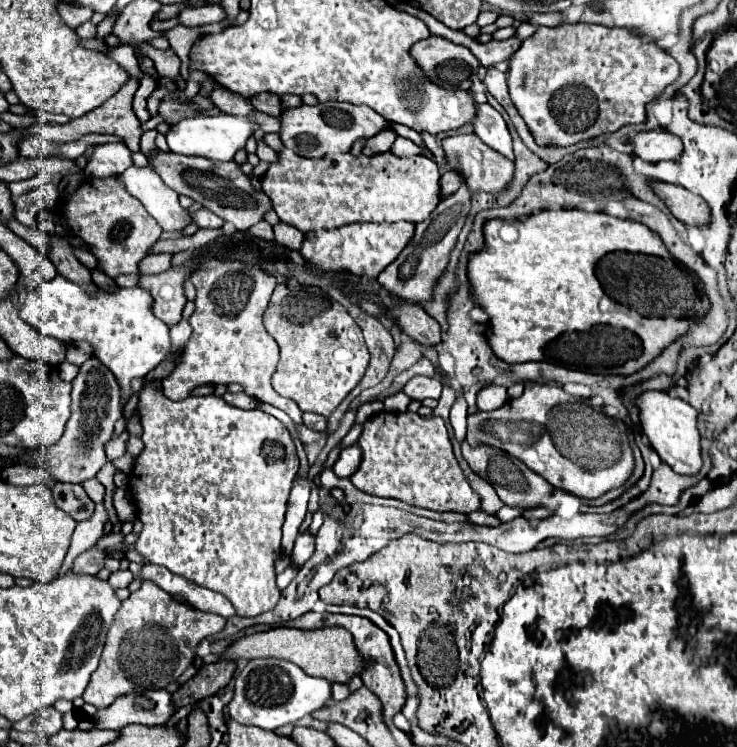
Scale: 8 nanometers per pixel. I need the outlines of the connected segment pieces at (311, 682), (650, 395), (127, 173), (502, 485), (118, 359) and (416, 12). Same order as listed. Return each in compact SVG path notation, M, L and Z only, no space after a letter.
M262 658L250 660L238 674L234 696L228 702L230 718L240 724L252 724L266 730L276 730L284 724L294 724L306 714L322 708L330 700L330 682L324 678L308 676L292 662Z
M646 390L640 396L636 396L636 408L642 432L648 436L650 446L658 452L662 462L666 462L678 474L696 474L702 466L702 460L700 460L700 434L696 428L696 412L692 410L692 406L680 398L670 398L668 392Z
M132 164L116 178L132 196L144 204L150 216L154 216L164 230L182 230L190 224L188 210L180 206L178 194L170 190L162 178L150 170L150 166L138 168Z
M462 442L462 456L466 458L472 472L478 474L480 478L484 478L488 484L492 484L492 488L496 490L500 500L508 506L536 508L536 506L540 506L542 498L552 492L552 486L546 480L542 480L538 474L534 474L530 468L526 468L522 462L518 462L516 458L510 458L508 454L502 454L500 450L494 450L490 446L472 448L472 446L468 446L468 442Z
M62 274L56 278L44 282L40 288L28 292L26 300L22 302L20 308L20 318L40 330L46 336L54 336L61 342L88 342L94 348L94 358L98 358L118 380L122 392L124 392L124 404L130 400L130 384L136 378L144 378L150 370L154 370L164 356L170 350L170 336L168 336L168 326L158 320L152 312L154 298L146 288L134 286L134 288L116 288L116 290L102 290L96 288L94 292L88 292L82 284L70 282Z
M402 2L396 4L396 8L398 8L398 10L404 10L404 12L408 12L408 14L412 14L412 16L416 16L416 18L420 18L420 20L432 30L432 34L444 36L444 38L452 40L454 44L464 44L466 48L470 48L472 54L482 62L484 68L490 68L490 66L502 62L502 60L510 58L512 52L518 50L518 46L520 46L520 40L516 40L516 38L508 38L508 40L500 40L500 42L498 42L498 40L490 40L490 42L486 42L486 44L478 44L474 38L466 36L464 32L450 30L448 26L444 26L442 22L438 22L436 18L432 18L428 12L420 10L420 8L414 8L414 6L402 4Z

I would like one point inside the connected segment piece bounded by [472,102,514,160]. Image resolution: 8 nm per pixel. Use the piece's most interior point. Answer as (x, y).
(489, 126)

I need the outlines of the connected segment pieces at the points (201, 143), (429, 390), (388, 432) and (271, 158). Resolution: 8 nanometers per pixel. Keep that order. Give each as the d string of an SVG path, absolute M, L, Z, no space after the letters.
M220 114L220 116L196 116L182 120L174 126L170 126L166 140L172 152L184 154L184 156L206 156L210 160L232 160L234 154L244 148L246 140L254 132L252 122L242 116L230 116L230 114Z
M416 376L412 378L406 386L404 392L412 400L424 400L424 398L440 398L442 392L442 382L438 378L426 378L426 376Z
M380 412L364 422L358 438L362 462L350 476L350 482L372 496L396 498L412 506L470 514L478 510L480 500L468 486L452 452L452 442L442 418L422 418L416 412Z
M262 140L257 143L257 156L261 161L272 163L277 160L278 153L266 145Z

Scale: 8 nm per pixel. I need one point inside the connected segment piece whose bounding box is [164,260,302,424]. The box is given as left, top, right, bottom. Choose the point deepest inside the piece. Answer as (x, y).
(229, 345)

